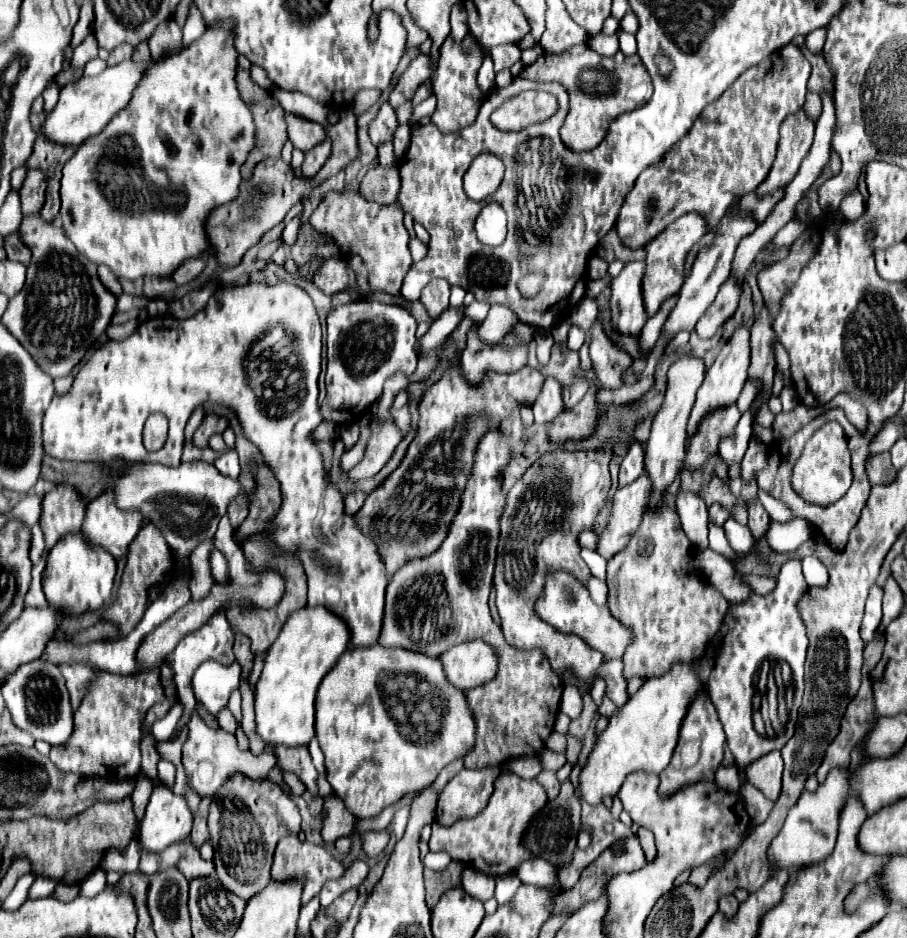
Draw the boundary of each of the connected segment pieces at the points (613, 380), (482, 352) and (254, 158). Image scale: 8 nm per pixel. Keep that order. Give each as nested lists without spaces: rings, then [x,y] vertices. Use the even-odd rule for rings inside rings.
[[[600,318],[592,324],[592,340],[590,340],[590,358],[594,364],[594,372],[604,388],[622,386],[622,372],[624,368],[632,366],[632,356],[614,348],[612,340],[602,332]]]
[[[476,330],[470,332],[468,344],[460,354],[460,370],[470,384],[480,384],[486,372],[516,372],[526,366],[528,346],[514,348],[512,352],[504,352],[500,348],[492,350],[478,340]]]
[[[240,68],[236,82],[242,94],[242,100],[248,104],[248,108],[254,114],[256,134],[258,134],[256,148],[252,150],[246,164],[256,166],[260,160],[280,158],[282,146],[286,142],[284,110],[280,102],[274,96],[270,96],[266,90],[262,90],[258,84],[254,84],[248,70]]]

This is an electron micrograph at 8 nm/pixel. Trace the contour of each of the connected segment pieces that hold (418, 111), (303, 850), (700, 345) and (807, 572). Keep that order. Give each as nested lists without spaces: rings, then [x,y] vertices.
[[[430,96],[428,100],[424,100],[422,104],[418,104],[418,106],[414,108],[414,112],[412,112],[410,120],[408,120],[408,126],[412,126],[414,122],[418,122],[418,120],[420,120],[420,118],[424,118],[424,116],[432,116],[434,108],[436,108],[436,98],[434,98],[434,96]]]
[[[282,838],[278,842],[276,854],[274,854],[274,864],[272,864],[272,880],[288,880],[288,878],[298,878],[304,876],[306,886],[304,886],[304,894],[302,894],[302,902],[308,904],[310,898],[320,894],[320,888],[324,886],[324,882],[328,882],[332,876],[342,876],[344,868],[342,862],[338,858],[334,858],[332,854],[328,854],[324,850],[324,846],[316,846],[312,842],[300,842],[298,838]]]
[[[693,329],[690,334],[689,343],[692,347],[692,354],[696,357],[701,358],[705,364],[705,371],[706,370],[706,360],[710,360],[710,364],[713,364],[716,357],[718,356],[721,348],[716,348],[719,344],[720,340],[701,340],[697,336],[695,330]]]
[[[810,556],[804,560],[804,578],[810,588],[822,588],[828,584],[828,570],[816,556]]]

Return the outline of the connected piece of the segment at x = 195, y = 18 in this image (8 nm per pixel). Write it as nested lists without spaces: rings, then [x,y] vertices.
[[[192,2],[192,4],[190,4],[190,10],[188,10],[188,20],[186,20],[184,28],[182,28],[182,32],[184,32],[182,44],[188,46],[188,44],[194,42],[196,38],[200,38],[200,36],[204,34],[204,30],[206,30],[206,24],[204,24],[204,20],[202,20],[202,16],[200,16],[200,10],[198,10],[196,4]]]

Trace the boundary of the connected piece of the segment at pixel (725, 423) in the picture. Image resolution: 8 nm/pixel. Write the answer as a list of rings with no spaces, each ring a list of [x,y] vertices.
[[[736,404],[728,408],[720,408],[720,412],[712,412],[712,416],[704,416],[700,420],[700,428],[696,428],[696,436],[688,442],[684,464],[690,468],[702,466],[710,456],[718,452],[718,444],[722,436],[730,436],[740,420],[740,412]]]

